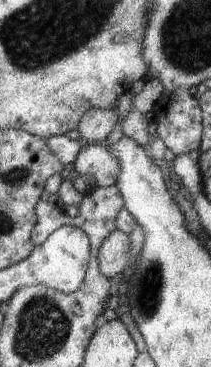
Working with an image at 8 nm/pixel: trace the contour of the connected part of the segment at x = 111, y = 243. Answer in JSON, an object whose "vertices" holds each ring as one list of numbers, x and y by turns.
{"vertices":[[115,230,103,243,99,250,99,271,106,277,112,278,124,271,129,264,128,251,129,235]]}

